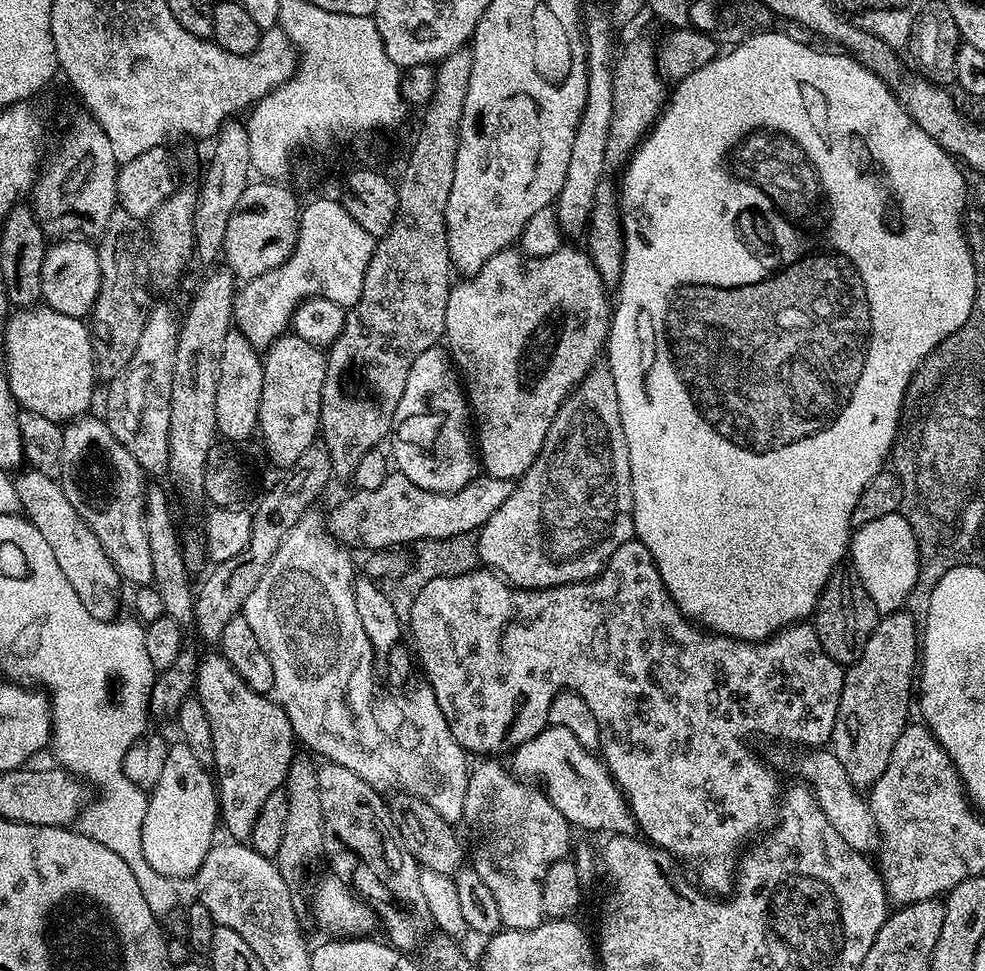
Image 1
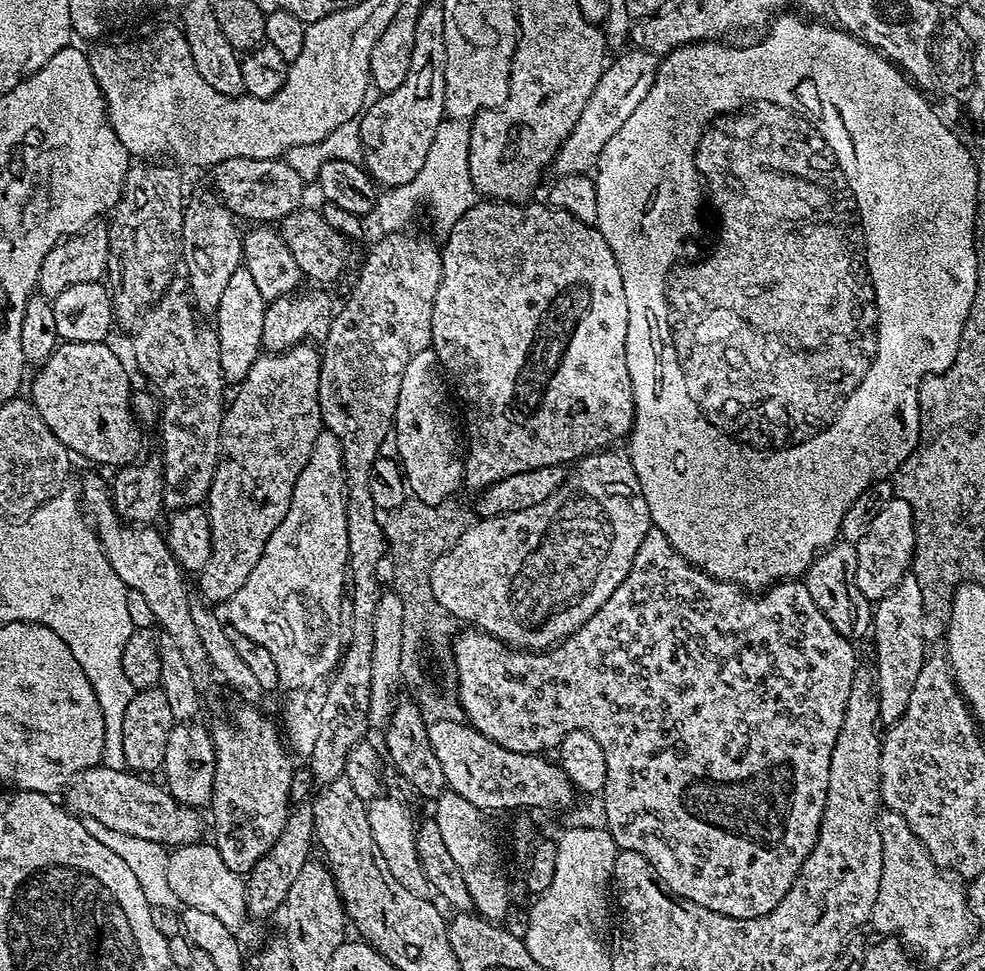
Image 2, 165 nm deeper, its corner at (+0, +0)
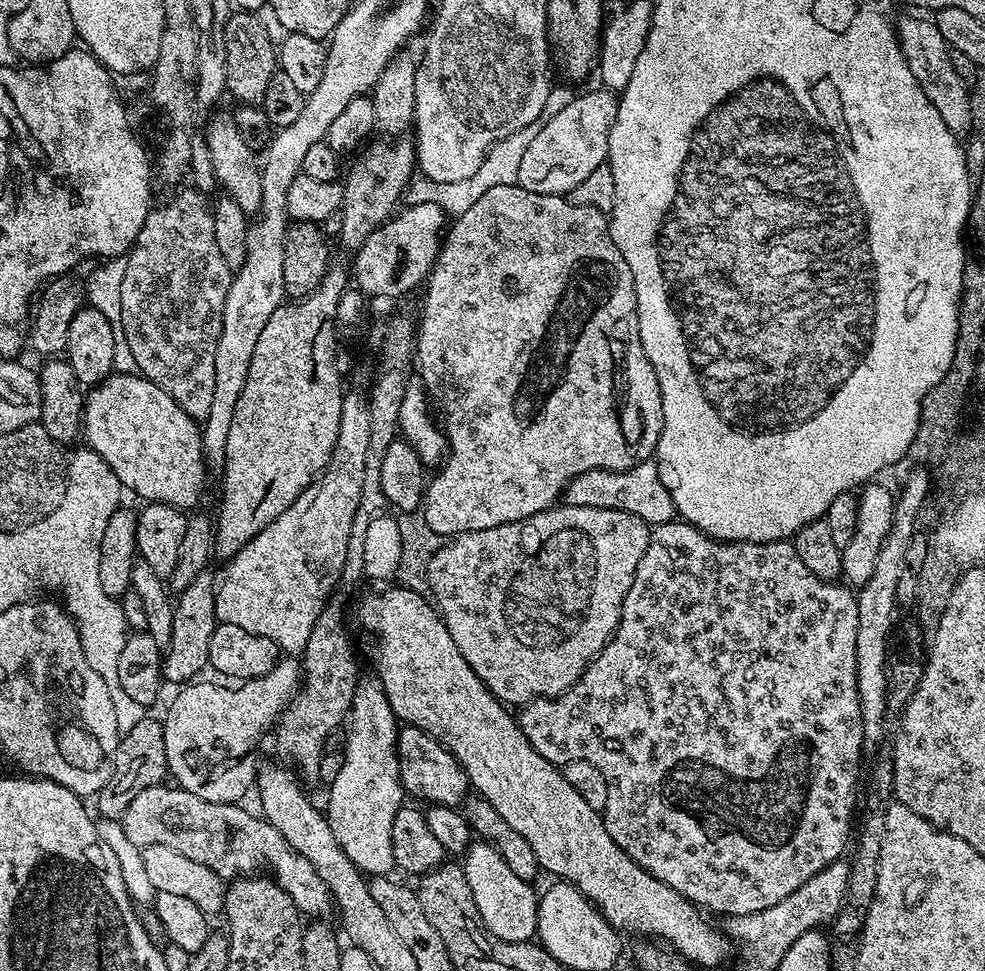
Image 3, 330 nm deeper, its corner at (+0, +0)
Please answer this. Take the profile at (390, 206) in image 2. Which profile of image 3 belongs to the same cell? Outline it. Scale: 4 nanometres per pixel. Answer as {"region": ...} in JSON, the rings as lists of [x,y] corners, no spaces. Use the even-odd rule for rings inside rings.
{"region":[[[566,84],[553,85],[552,90],[546,103],[542,106],[542,112],[538,118],[530,122],[529,126],[524,126],[520,130],[514,131],[513,134],[507,135],[506,138],[500,139],[498,143],[484,156],[484,160],[477,173],[472,174],[470,178],[464,178],[460,182],[436,183],[427,178],[420,178],[413,181],[409,185],[408,190],[404,195],[404,200],[407,205],[420,205],[422,202],[434,202],[440,209],[445,212],[445,215],[450,218],[461,216],[466,211],[470,210],[474,203],[478,202],[482,195],[486,194],[491,187],[506,186],[517,184],[519,165],[522,163],[523,155],[526,154],[527,148],[531,142],[535,140],[536,135],[554,118],[555,115],[563,111],[570,102],[573,101],[575,91]]]}

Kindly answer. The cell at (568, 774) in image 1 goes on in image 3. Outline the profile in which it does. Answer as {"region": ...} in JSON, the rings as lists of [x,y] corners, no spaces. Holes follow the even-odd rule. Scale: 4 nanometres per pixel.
{"region":[[[401,727],[396,738],[396,757],[400,763],[400,781],[409,797],[417,796],[420,800],[428,800],[429,805],[463,805],[470,792],[468,775],[454,758],[452,751],[430,734],[426,734],[421,728]]]}

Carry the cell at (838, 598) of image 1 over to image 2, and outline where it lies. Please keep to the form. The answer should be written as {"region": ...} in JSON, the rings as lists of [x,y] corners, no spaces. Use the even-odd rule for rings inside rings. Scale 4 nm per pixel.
{"region":[[[837,539],[836,543],[824,549],[817,555],[816,560],[809,566],[808,571],[802,577],[802,583],[806,590],[810,590],[810,598],[818,605],[818,610],[826,614],[830,626],[842,634],[842,638],[853,642],[869,635],[872,627],[873,601],[858,590],[858,554],[856,545]]]}

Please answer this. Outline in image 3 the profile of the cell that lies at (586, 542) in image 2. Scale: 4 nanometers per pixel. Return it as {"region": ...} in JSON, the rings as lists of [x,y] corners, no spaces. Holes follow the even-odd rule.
{"region":[[[553,506],[530,518],[510,522],[506,526],[490,526],[490,530],[464,532],[441,543],[434,558],[430,558],[428,592],[440,617],[444,619],[446,630],[450,630],[450,638],[454,638],[454,646],[462,650],[462,658],[466,658],[470,670],[478,674],[478,678],[496,695],[501,704],[523,706],[532,700],[561,696],[567,688],[574,686],[574,682],[578,682],[580,675],[588,669],[588,663],[603,650],[606,642],[615,634],[622,614],[622,602],[634,582],[634,574],[638,570],[638,562],[642,562],[642,554],[646,554],[649,535],[649,525],[645,524],[642,518],[626,514],[622,510]]]}

